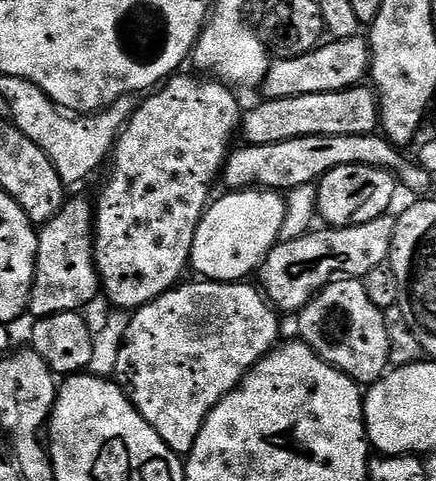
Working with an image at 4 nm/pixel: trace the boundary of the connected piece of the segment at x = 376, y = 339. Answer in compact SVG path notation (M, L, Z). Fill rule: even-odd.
M352 278L335 280L297 315L301 341L309 344L316 356L359 384L373 384L390 366L390 341L386 315L368 300L361 281Z

